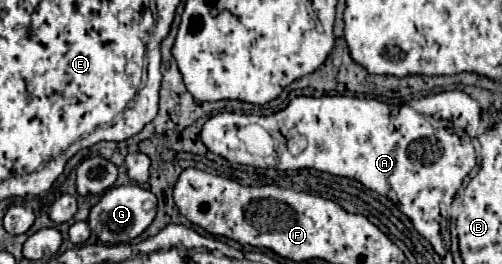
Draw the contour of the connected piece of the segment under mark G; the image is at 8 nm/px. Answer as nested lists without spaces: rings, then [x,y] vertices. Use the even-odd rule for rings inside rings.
[[[122,185],[108,189],[100,201],[90,209],[88,225],[90,231],[104,243],[128,243],[138,237],[156,215],[156,197],[140,185]]]

